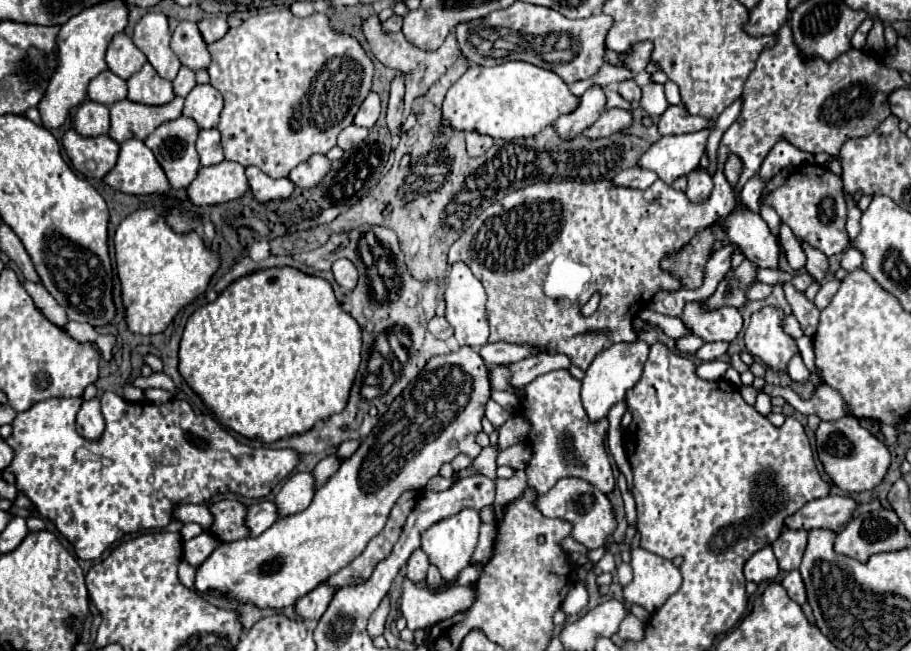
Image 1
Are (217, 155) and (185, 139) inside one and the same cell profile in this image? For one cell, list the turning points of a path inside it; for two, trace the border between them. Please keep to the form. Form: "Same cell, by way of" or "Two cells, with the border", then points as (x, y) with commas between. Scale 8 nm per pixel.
Two cells, with the border (200, 129), (196, 141), (196, 149), (200, 156), (200, 167)

